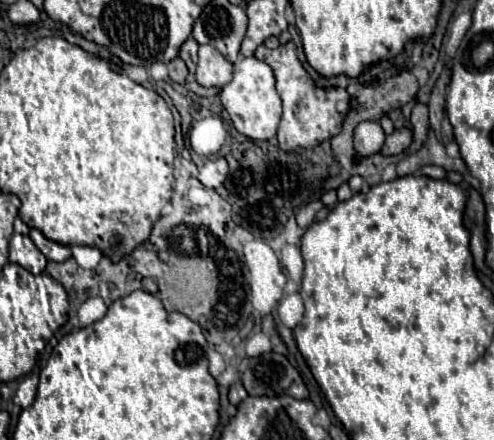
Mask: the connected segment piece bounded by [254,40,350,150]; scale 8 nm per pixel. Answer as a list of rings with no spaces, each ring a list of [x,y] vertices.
[[[288,40],[286,44],[280,44],[274,50],[262,44],[254,52],[254,56],[266,62],[274,70],[274,76],[276,76],[276,88],[284,104],[282,120],[278,126],[278,142],[282,150],[296,150],[298,146],[310,148],[310,146],[316,146],[318,142],[330,140],[336,134],[340,134],[348,106],[350,106],[350,94],[344,88],[330,88],[330,90],[320,88],[310,78],[306,68],[300,64],[298,48],[294,40]]]

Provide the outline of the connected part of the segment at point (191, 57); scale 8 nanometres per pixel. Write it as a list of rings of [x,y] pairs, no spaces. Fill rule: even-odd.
[[[192,36],[182,44],[182,48],[180,48],[180,58],[186,62],[188,70],[194,74],[196,62],[198,62],[198,42],[196,42]]]

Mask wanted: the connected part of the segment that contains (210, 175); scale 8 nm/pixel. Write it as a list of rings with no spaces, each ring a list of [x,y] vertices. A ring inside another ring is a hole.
[[[218,156],[206,160],[206,164],[200,168],[198,180],[208,188],[218,188],[226,180],[226,174],[228,174],[228,162],[222,156]]]

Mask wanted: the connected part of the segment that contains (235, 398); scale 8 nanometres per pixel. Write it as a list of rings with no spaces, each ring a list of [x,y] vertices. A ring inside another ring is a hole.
[[[235,384],[231,386],[228,398],[233,405],[238,406],[238,404],[240,404],[240,402],[247,397],[248,393],[241,384]]]

